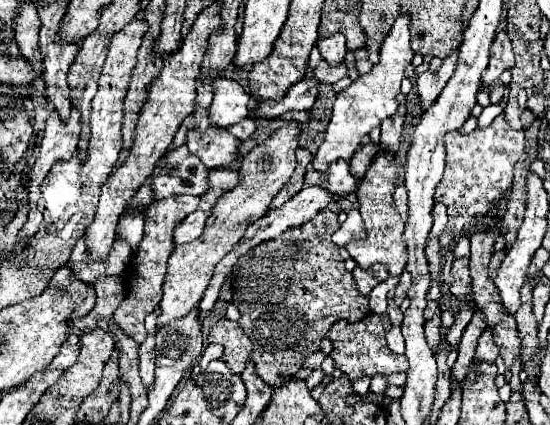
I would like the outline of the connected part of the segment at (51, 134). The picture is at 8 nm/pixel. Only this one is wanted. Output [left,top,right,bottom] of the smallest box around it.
[19,108,81,240]

